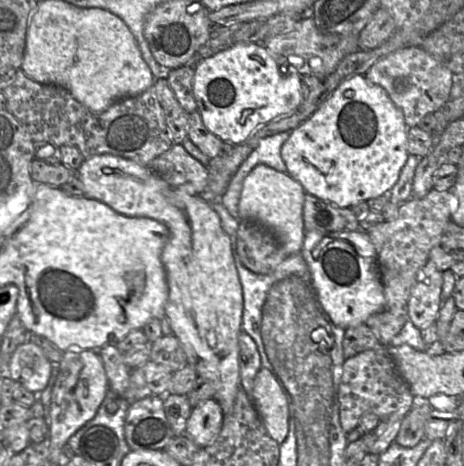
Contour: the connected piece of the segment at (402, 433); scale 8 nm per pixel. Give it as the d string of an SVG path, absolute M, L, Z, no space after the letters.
M414 397L413 405L404 416L395 443L411 448L425 437L425 421L432 407L429 399Z

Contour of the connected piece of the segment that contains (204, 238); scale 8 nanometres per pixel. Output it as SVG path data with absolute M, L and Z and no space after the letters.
M112 154L84 159L76 176L83 183L85 197L101 201L122 215L150 218L168 227L170 234L161 256L168 284L165 316L169 320L172 334L185 352L187 364L195 369L198 377L212 383L215 388L213 398L221 406L223 414L231 412L240 389L239 334L242 331L243 293L231 252L230 238L212 204L199 195L190 195L172 187L149 167Z

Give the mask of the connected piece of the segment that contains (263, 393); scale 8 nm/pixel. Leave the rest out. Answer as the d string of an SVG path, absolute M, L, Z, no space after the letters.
M263 366L256 374L250 398L271 438L282 443L289 429L288 399L275 376Z

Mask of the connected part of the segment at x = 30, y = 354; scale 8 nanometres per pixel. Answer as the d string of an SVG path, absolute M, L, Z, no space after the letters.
M23 342L11 354L7 376L38 395L47 386L51 368L52 363L39 346Z

